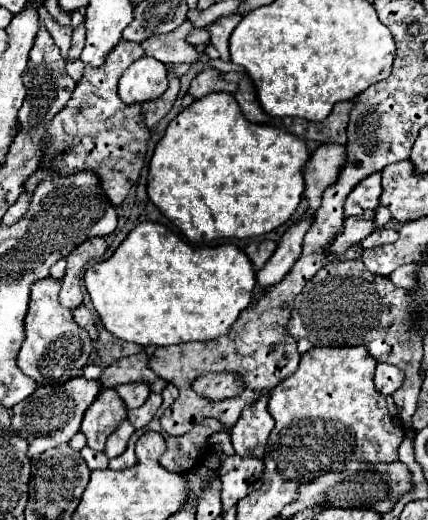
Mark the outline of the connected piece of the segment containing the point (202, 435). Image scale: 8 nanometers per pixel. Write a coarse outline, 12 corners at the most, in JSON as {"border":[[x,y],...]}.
{"border":[[215,418],[185,436],[165,434],[159,464],[185,474],[201,464],[201,448],[223,430]]}

